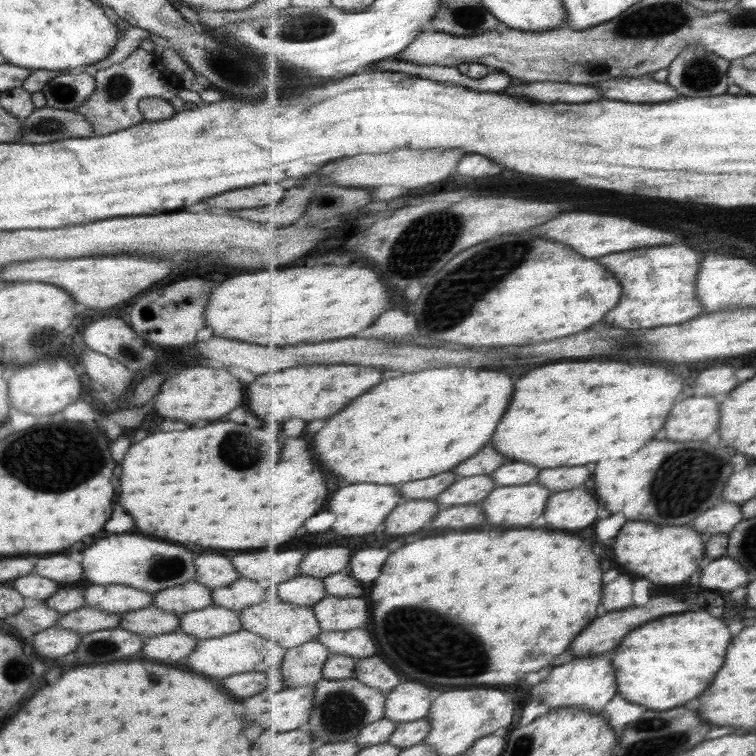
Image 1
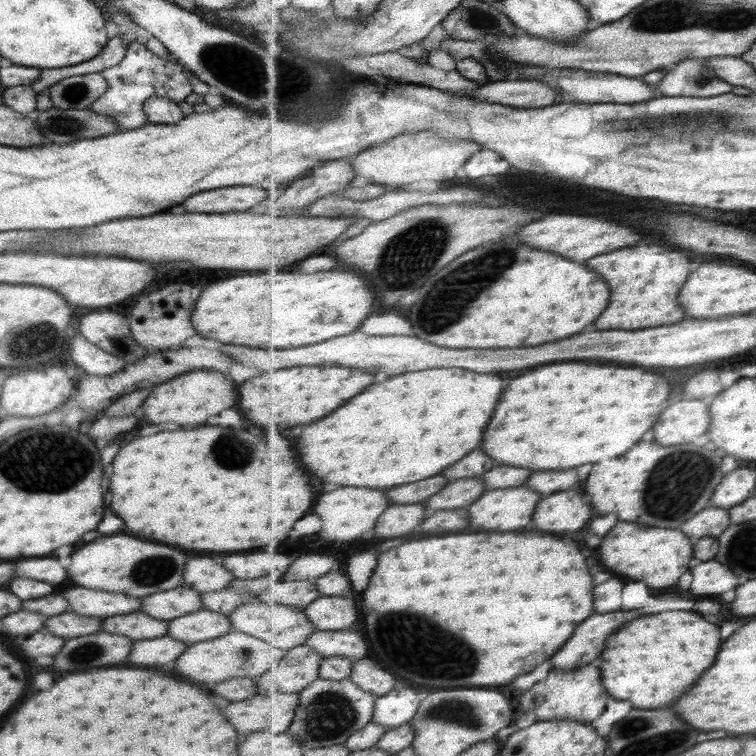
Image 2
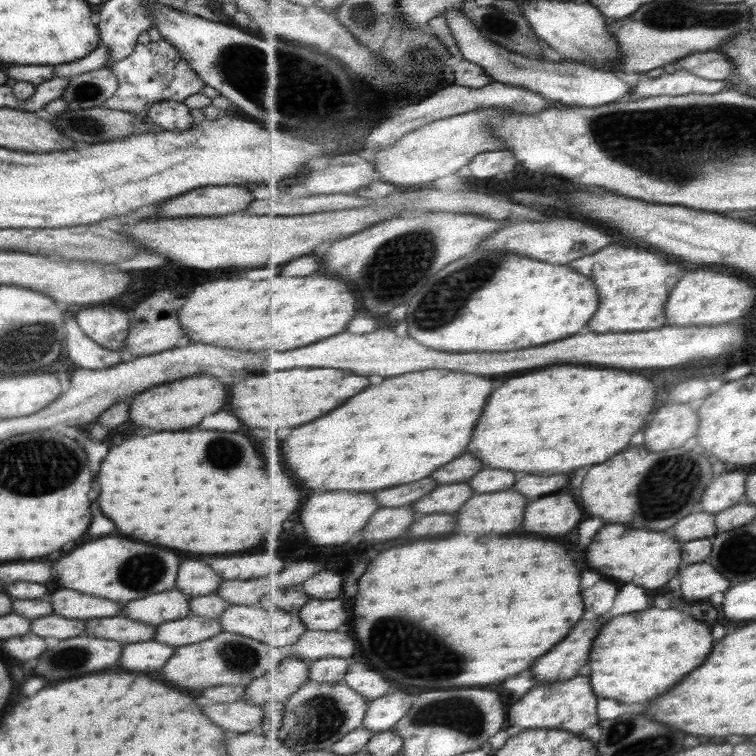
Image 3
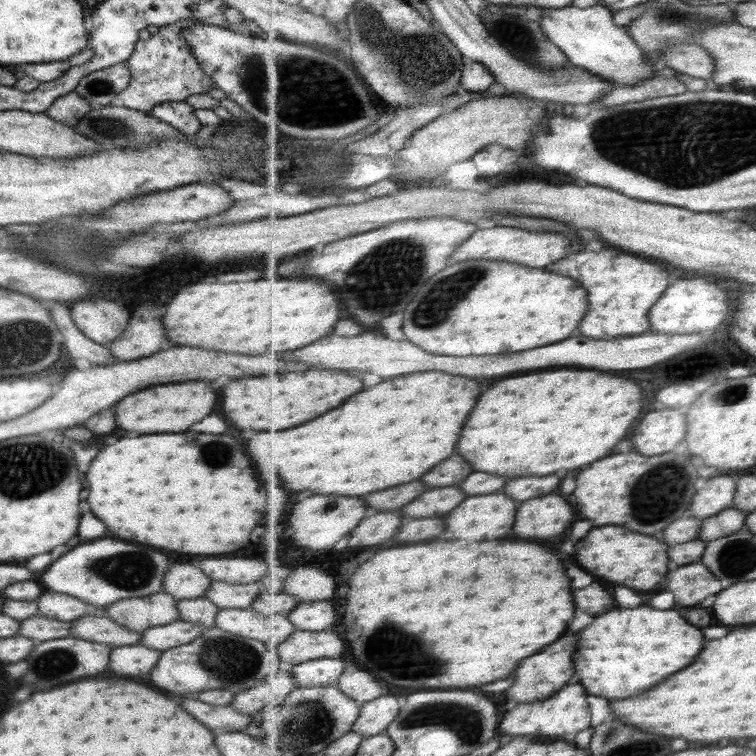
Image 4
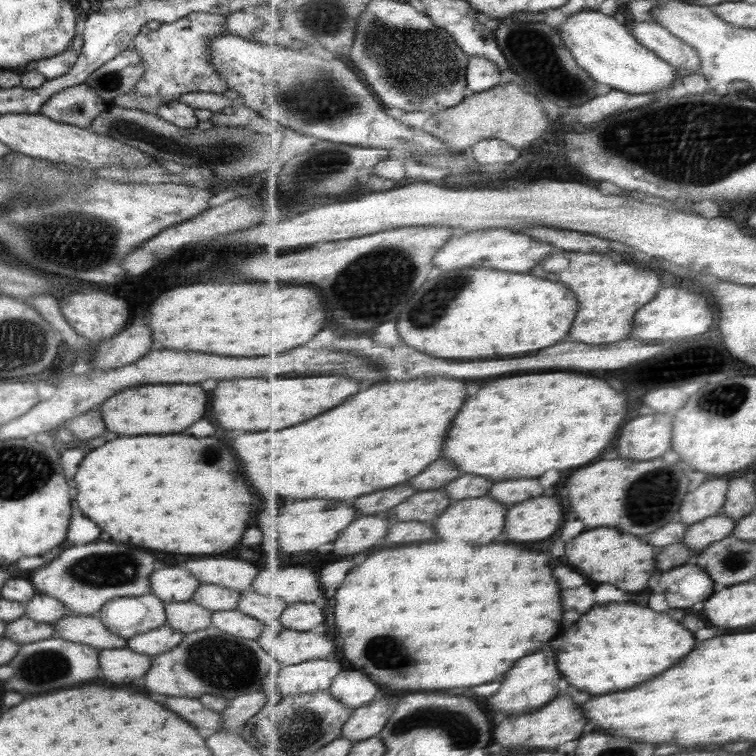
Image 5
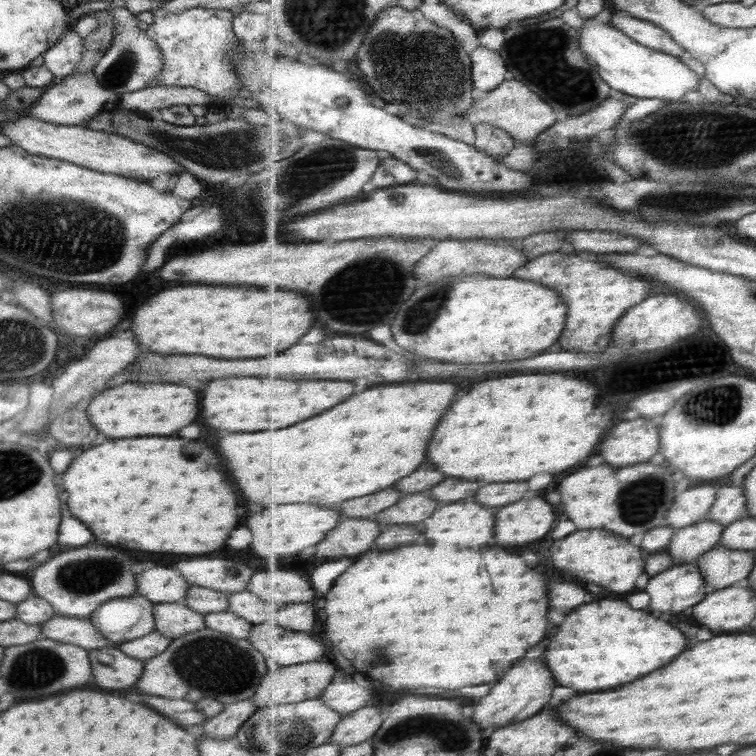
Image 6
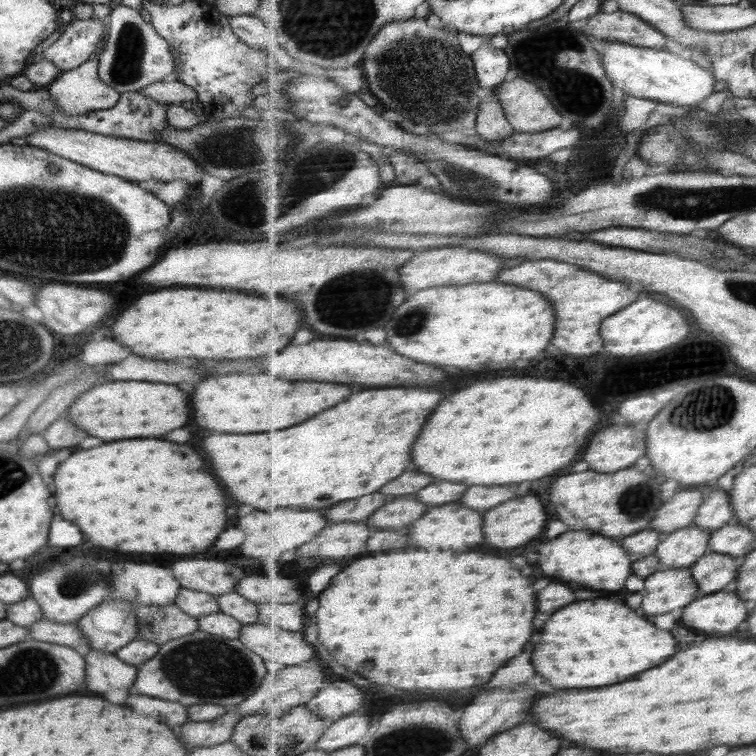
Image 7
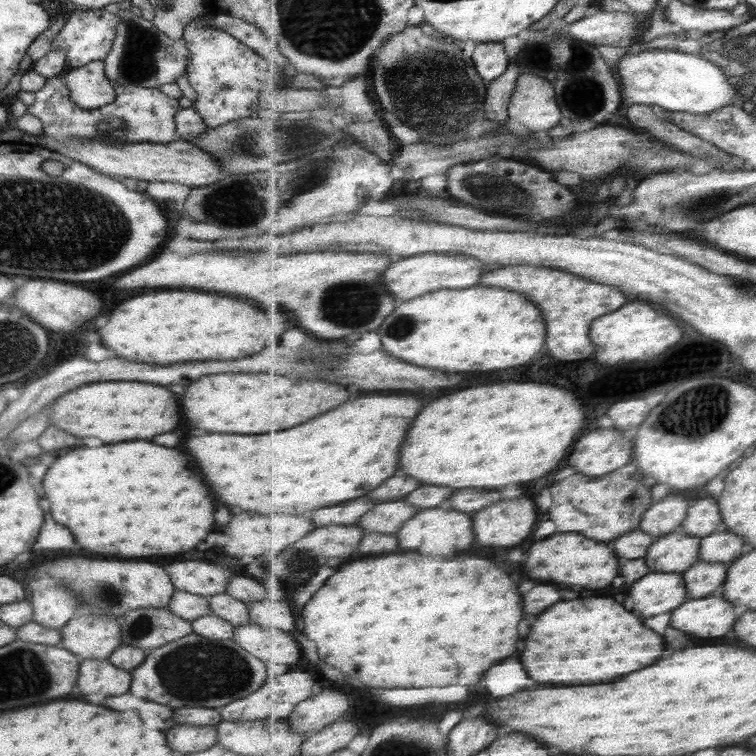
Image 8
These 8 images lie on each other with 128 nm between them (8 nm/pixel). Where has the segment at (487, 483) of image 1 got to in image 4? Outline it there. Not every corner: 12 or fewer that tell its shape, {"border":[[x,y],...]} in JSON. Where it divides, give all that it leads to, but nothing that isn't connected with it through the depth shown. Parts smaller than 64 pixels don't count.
{"border":[[435,488],[405,506],[409,518],[435,518],[455,510],[467,494]]}

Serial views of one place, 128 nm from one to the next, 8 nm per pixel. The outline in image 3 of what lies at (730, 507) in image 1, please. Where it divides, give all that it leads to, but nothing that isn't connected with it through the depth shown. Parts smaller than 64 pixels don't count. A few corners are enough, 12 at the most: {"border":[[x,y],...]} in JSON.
{"border":[[691,513],[679,526],[679,542],[712,539],[716,514]]}

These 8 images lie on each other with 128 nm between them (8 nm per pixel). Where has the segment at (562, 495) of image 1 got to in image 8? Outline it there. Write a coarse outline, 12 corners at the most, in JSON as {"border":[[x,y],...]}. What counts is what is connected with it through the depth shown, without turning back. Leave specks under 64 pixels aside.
{"border":[[529,498],[475,514],[483,546],[513,548],[535,532]]}

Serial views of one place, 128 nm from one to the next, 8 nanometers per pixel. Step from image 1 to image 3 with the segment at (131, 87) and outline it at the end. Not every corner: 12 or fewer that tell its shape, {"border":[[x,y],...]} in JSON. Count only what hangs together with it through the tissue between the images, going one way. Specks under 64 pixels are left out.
{"border":[[161,38],[108,68],[102,105],[145,118],[155,102],[185,102],[203,80]]}

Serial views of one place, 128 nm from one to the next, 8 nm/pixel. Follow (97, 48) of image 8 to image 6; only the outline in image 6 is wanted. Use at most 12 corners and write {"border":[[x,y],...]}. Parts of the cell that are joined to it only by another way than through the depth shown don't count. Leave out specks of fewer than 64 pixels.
{"border":[[70,28],[43,52],[43,66],[61,79],[73,72],[83,42]]}

